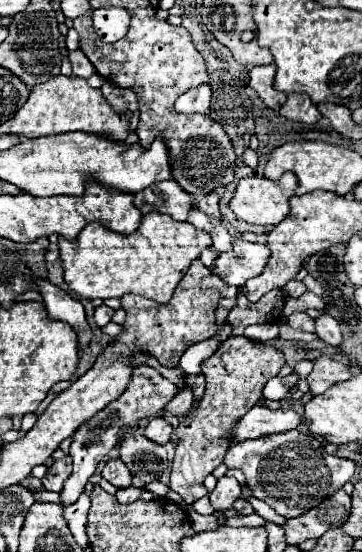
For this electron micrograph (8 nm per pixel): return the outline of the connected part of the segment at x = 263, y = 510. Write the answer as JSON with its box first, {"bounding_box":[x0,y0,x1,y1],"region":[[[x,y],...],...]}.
{"bounding_box":[241,484,286,527],"region":[[[247,484],[241,486],[242,493],[249,494],[249,502],[253,506],[254,511],[260,515],[265,521],[273,522],[281,527],[285,524],[286,519],[278,515],[267,503],[256,499]]]}

